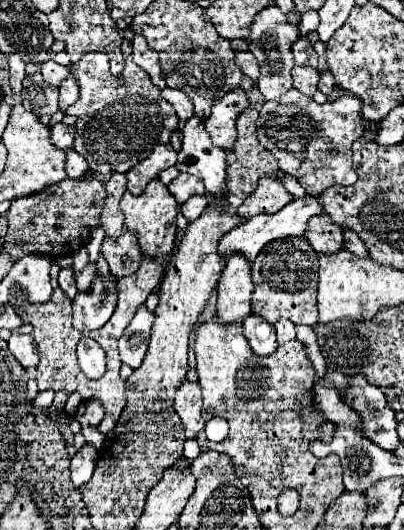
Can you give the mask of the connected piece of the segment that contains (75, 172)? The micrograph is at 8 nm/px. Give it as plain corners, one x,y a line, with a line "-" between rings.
73,148
65,150
65,152
67,152
67,166
65,166
67,176
73,178
73,180
85,180
89,176
87,172
91,172
89,166
87,166
87,162
85,162
85,158
79,156

